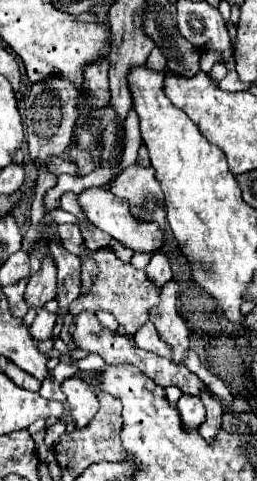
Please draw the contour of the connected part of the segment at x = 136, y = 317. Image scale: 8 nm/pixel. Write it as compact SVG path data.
M101 249L97 251L95 257L101 273L99 273L99 279L93 283L91 291L87 295L81 295L77 297L71 305L69 305L69 313L73 317L77 317L79 313L83 311L109 311L113 313L113 317L117 319L119 325L123 325L127 329L127 335L133 337L133 333L149 319L149 313L153 307L159 305L159 291L155 291L155 287L147 285L147 279L145 279L145 271L137 271L133 269L129 263L123 263L119 261L113 251L109 249Z

